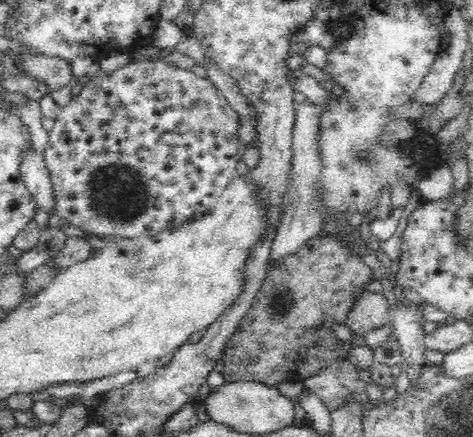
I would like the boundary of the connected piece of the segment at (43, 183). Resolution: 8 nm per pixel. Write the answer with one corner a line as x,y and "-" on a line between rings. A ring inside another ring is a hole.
29,152
23,158
21,164
21,176
27,185
27,189
35,197
38,207
47,212
50,216
57,215
57,193
53,187
53,179
49,176
50,172
47,163
44,162
43,154
40,152

